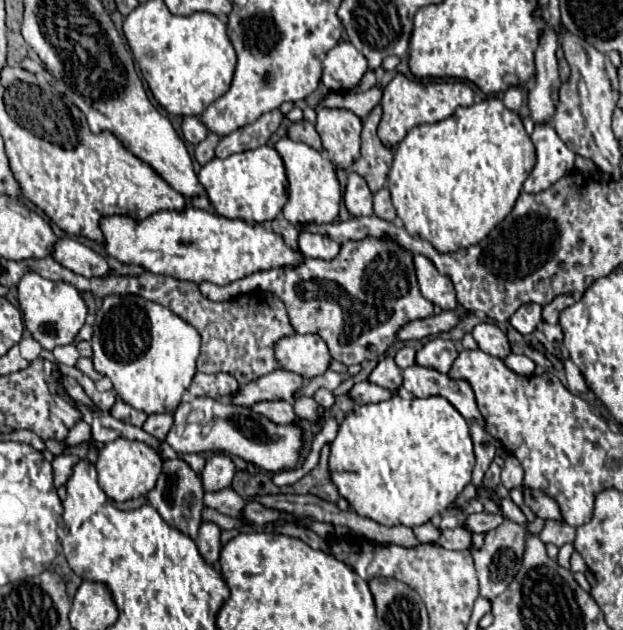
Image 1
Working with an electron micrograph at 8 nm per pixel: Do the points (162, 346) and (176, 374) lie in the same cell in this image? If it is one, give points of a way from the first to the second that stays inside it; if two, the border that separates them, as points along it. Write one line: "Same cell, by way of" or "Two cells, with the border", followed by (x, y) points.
Same cell, by way of (165, 361)

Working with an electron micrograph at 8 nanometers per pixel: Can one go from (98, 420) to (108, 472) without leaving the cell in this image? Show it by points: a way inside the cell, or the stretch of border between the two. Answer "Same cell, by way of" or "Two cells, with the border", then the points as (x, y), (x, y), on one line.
Two cells, with the border (104, 444), (110, 443), (111, 441), (120, 438), (137, 440), (141, 443), (148, 444), (149, 447), (152, 447), (159, 454)

